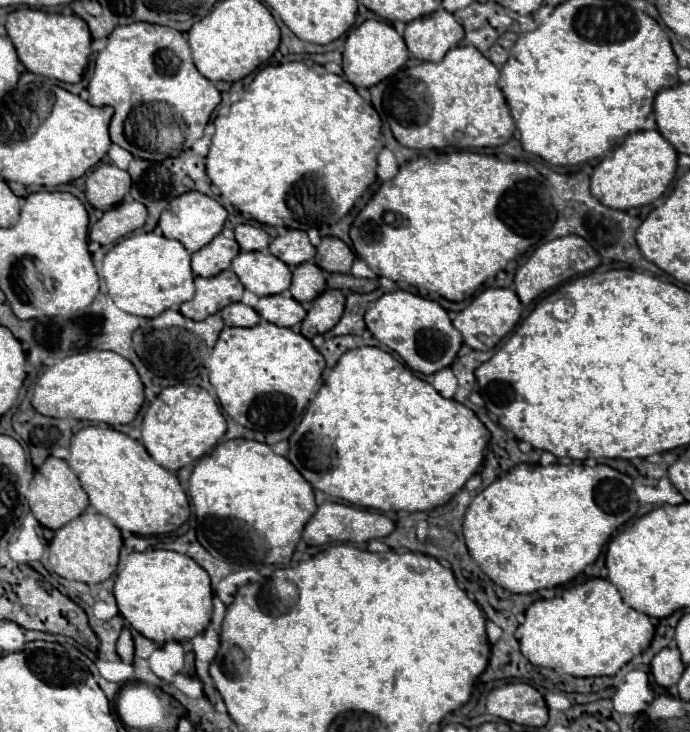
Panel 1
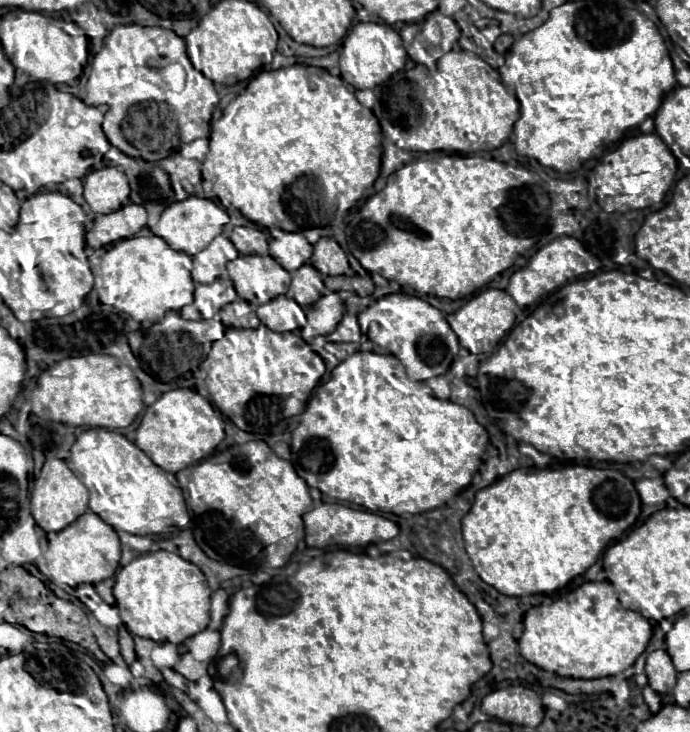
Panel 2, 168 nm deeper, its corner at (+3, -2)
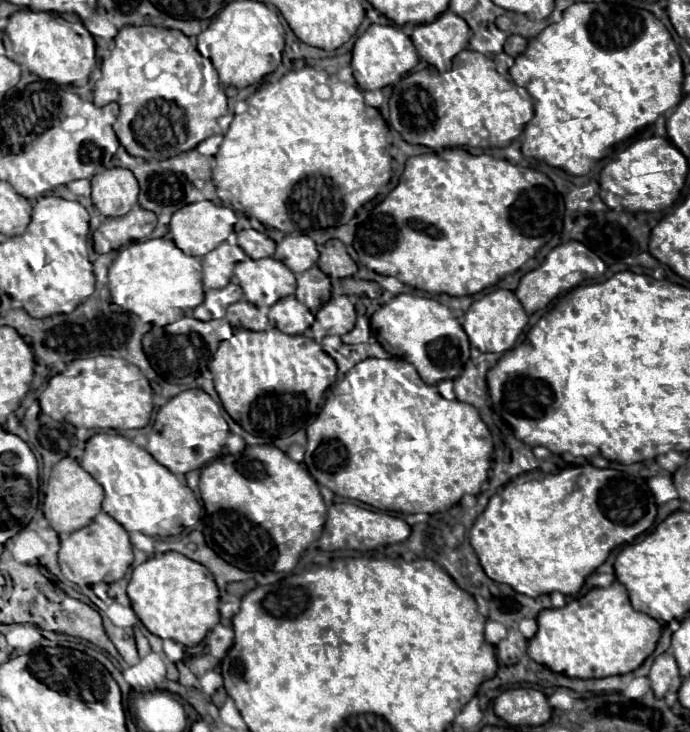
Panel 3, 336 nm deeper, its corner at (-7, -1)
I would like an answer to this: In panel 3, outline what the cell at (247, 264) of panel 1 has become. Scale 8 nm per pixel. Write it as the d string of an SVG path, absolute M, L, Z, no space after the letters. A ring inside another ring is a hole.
M246 259L236 265L234 275L240 281L240 287L250 303L256 307L270 307L278 299L288 297L296 291L294 273L278 259Z

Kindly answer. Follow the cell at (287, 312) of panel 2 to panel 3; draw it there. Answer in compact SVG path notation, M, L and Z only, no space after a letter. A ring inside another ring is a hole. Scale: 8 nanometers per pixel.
M290 295L270 307L268 321L282 333L300 335L314 323L314 315L306 305L302 305L300 301L296 301L294 295Z

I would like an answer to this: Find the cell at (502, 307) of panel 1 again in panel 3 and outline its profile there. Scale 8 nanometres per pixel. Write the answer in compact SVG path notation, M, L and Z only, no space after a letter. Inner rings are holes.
M496 289L470 305L470 309L464 315L462 327L464 327L472 347L480 349L482 353L490 353L490 351L504 353L514 347L514 343L516 343L518 335L524 331L526 323L528 323L528 315L526 315L524 307L520 305L520 301L516 299L516 295L506 289Z

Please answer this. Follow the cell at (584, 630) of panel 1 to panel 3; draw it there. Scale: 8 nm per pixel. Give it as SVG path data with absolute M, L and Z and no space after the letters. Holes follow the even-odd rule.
M615 578L608 587L594 587L580 599L560 609L544 609L538 615L538 631L528 643L528 655L566 677L592 679L626 675L652 655L660 639L660 623L632 609L628 593Z

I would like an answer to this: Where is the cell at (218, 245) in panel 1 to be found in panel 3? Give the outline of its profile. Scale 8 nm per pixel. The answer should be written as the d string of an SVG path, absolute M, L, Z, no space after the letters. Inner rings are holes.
M224 241L214 251L202 257L202 279L206 289L222 289L228 285L234 265L244 261L247 255L238 245Z

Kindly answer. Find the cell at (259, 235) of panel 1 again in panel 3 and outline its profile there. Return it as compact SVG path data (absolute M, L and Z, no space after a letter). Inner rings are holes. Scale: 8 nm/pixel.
M244 229L244 231L240 231L238 233L238 245L252 259L272 257L274 251L276 251L276 243L268 235L264 235L264 233L256 231L256 229Z

